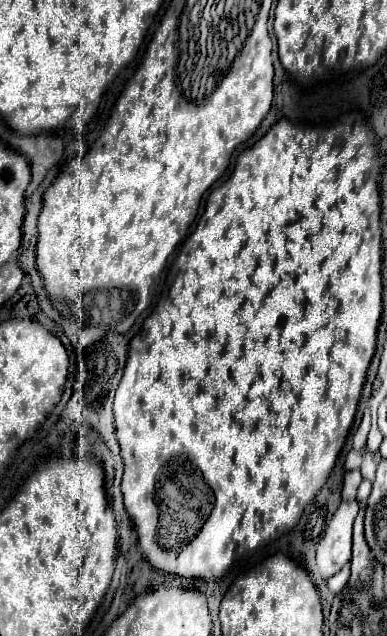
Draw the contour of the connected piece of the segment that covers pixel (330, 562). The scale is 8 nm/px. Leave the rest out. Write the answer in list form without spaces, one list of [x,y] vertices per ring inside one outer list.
[[[343,501],[335,511],[325,535],[317,543],[317,567],[323,579],[333,577],[351,557],[351,529],[359,513],[359,503]]]

